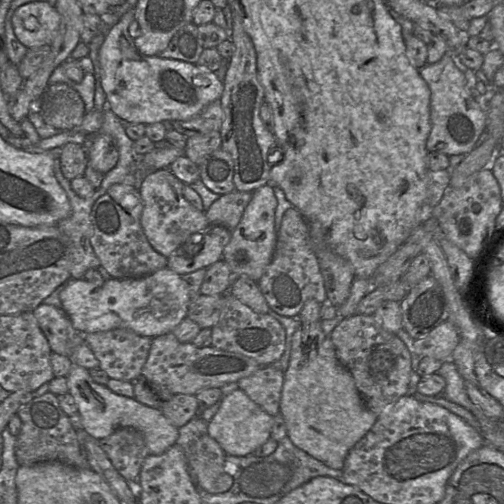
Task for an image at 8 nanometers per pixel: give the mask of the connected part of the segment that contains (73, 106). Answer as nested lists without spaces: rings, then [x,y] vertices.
[[[51,83],[39,100],[43,121],[60,131],[70,131],[80,125],[85,109],[79,94],[64,83]]]

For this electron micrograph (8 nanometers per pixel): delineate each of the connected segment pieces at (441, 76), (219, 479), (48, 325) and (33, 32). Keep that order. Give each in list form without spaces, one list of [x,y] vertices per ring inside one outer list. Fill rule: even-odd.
[[[447,52],[438,62],[427,63],[419,71],[431,92],[430,120],[432,127],[426,142],[427,151],[441,152],[447,156],[467,155],[474,149],[478,138],[486,128],[486,112],[484,106],[473,98],[471,91],[466,89],[464,69],[458,64],[455,56]]]
[[[208,434],[195,440],[189,452],[187,469],[195,488],[211,494],[228,491],[233,477],[224,469],[226,454],[218,442]]]
[[[40,304],[34,311],[42,332],[51,351],[69,357],[73,349],[82,344],[84,334],[77,330],[62,308],[48,304]]]
[[[46,1],[25,3],[12,16],[13,31],[27,49],[51,45],[59,25],[59,13]]]

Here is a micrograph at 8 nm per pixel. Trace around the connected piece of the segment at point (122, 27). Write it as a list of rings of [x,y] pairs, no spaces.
[[[135,9],[109,28],[99,50],[101,84],[113,113],[129,124],[188,120],[221,98],[223,83],[214,72],[188,62],[141,54],[134,43]]]

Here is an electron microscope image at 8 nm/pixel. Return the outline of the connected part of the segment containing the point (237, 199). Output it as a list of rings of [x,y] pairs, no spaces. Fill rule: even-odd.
[[[233,192],[222,195],[205,212],[211,225],[222,225],[233,231],[240,222],[243,213],[252,199],[252,192]]]

